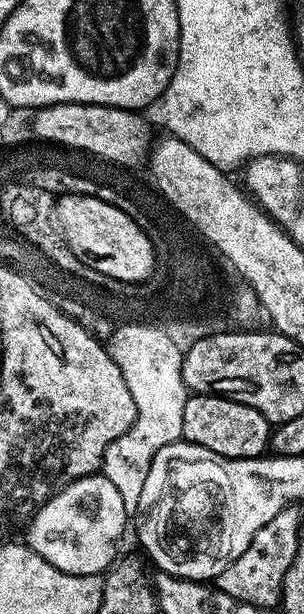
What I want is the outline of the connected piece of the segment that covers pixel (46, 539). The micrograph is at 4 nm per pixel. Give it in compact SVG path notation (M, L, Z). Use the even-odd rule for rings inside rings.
M103 472L91 474L89 478L79 478L53 494L49 502L37 509L32 521L26 527L27 545L31 546L42 560L46 560L56 570L67 574L103 575L117 561L116 545L124 534L124 521L130 518L129 511L124 509L122 496L114 489L114 484L106 480Z

